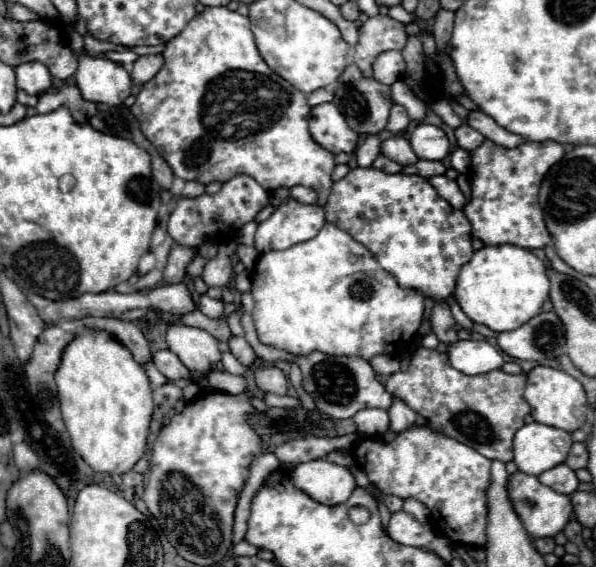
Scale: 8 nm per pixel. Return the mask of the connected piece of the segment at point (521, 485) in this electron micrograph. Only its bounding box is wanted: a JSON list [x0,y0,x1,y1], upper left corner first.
[508,472,572,538]

